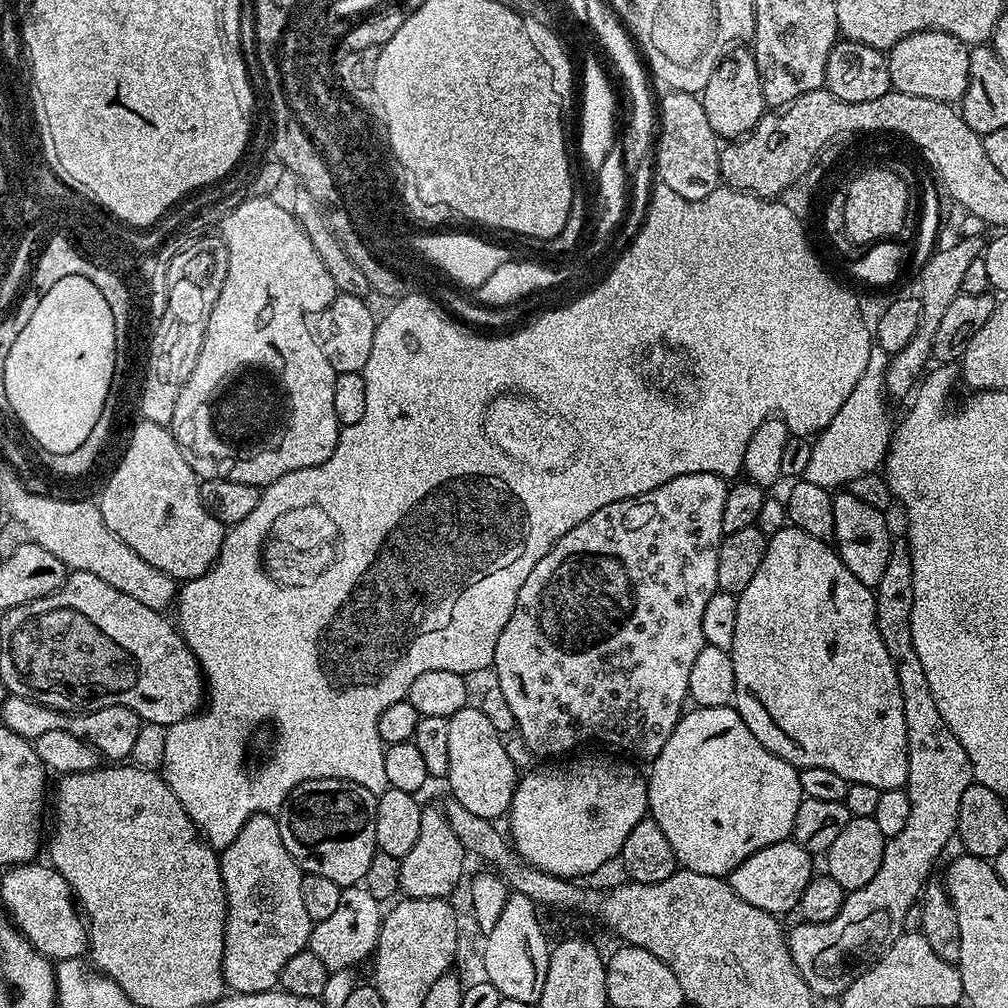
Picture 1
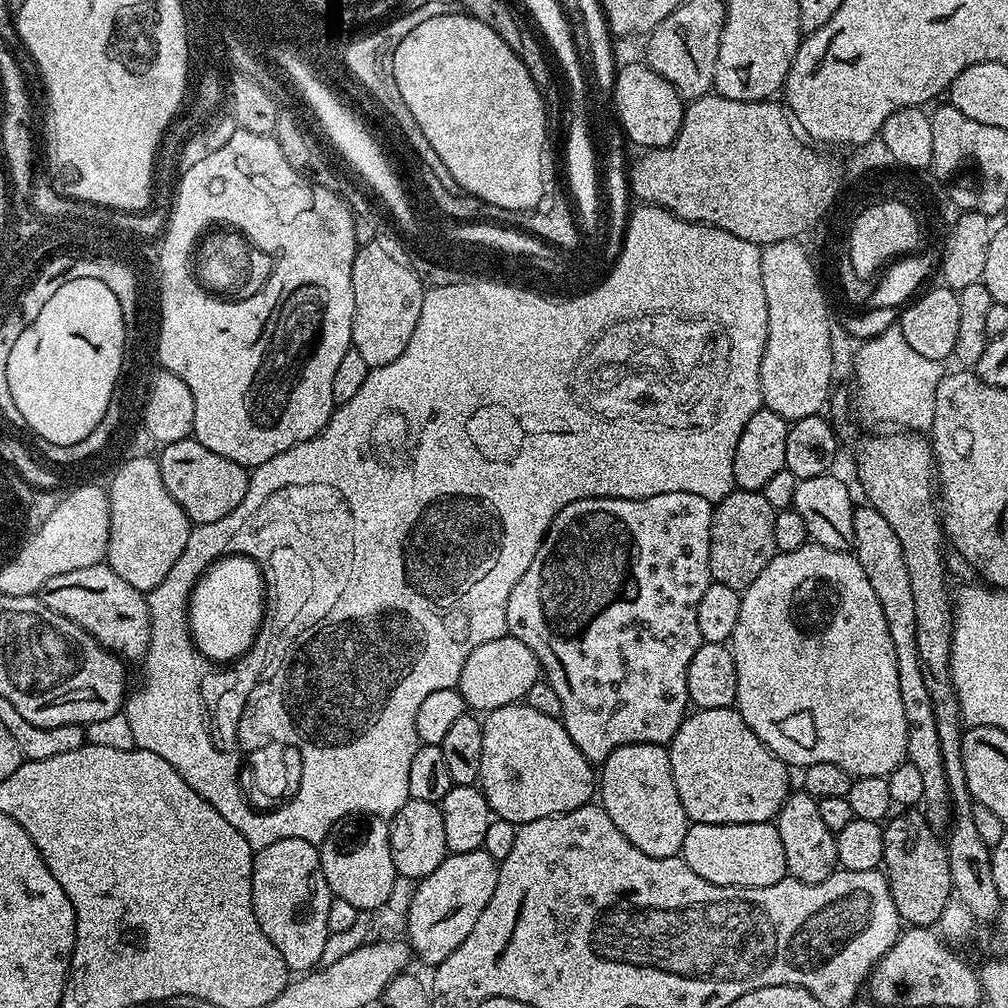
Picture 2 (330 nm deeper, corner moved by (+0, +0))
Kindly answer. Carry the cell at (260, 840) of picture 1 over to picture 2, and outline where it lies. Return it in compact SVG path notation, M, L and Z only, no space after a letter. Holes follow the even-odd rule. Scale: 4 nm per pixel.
M282 838L270 842L270 846L259 849L252 857L252 905L258 918L258 926L262 926L262 934L274 942L274 950L282 954L282 962L286 962L289 973L303 974L313 971L322 958L322 949L326 945L330 933L326 926L326 918L330 918L330 902L334 899L330 886L326 882L326 874L322 874L319 847L302 838Z

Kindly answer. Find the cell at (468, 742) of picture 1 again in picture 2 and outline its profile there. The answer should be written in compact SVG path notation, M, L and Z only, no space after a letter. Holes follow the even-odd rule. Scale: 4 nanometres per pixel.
M507 704L483 717L482 766L478 787L499 819L515 826L529 824L538 818L569 812L589 803L598 788L594 765L574 746L570 734L555 716L538 714L529 704Z

